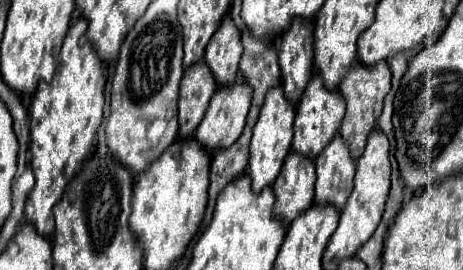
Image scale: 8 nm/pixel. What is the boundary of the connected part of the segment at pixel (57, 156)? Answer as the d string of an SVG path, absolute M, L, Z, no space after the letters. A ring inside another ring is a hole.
M75 21L63 41L59 63L49 85L37 87L29 117L31 117L31 169L35 175L35 187L25 205L25 219L35 225L39 235L53 233L53 205L61 199L67 183L79 171L83 159L93 151L97 129L103 121L105 105L105 75L101 59L91 43L85 41L87 21Z

